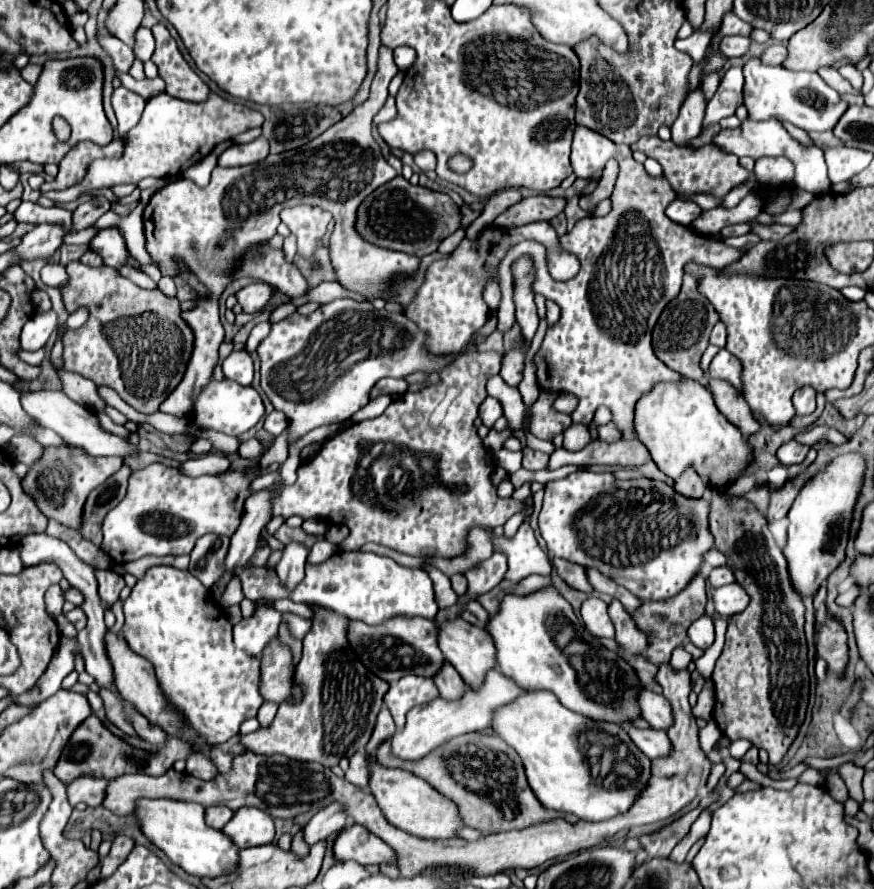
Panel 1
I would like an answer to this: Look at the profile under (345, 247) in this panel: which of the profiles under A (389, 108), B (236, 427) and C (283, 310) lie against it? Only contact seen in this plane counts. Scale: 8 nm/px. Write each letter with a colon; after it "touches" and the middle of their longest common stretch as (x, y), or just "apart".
A: touches (379, 110)
B: touches (197, 396)
C: apart

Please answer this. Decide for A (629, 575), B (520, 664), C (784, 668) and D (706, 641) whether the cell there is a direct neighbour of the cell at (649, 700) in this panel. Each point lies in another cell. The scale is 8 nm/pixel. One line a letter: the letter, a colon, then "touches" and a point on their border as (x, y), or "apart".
A: apart
B: touches (639, 702)
C: apart
D: apart

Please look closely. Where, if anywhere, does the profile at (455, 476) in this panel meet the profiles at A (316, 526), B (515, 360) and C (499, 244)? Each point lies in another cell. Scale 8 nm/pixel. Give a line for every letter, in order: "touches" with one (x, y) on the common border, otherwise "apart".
A: touches (318, 517)
B: touches (500, 365)
C: touches (465, 351)

